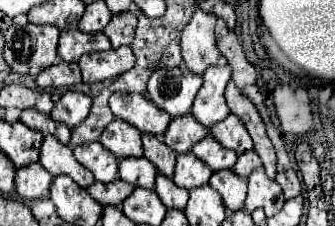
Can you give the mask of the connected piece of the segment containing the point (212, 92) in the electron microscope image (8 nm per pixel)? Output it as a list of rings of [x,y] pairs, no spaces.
[[[210,66],[204,72],[204,84],[196,94],[192,114],[206,128],[214,126],[216,122],[224,120],[230,114],[230,108],[224,98],[224,88],[230,82],[230,78],[232,78],[230,66],[224,66],[224,68]]]

